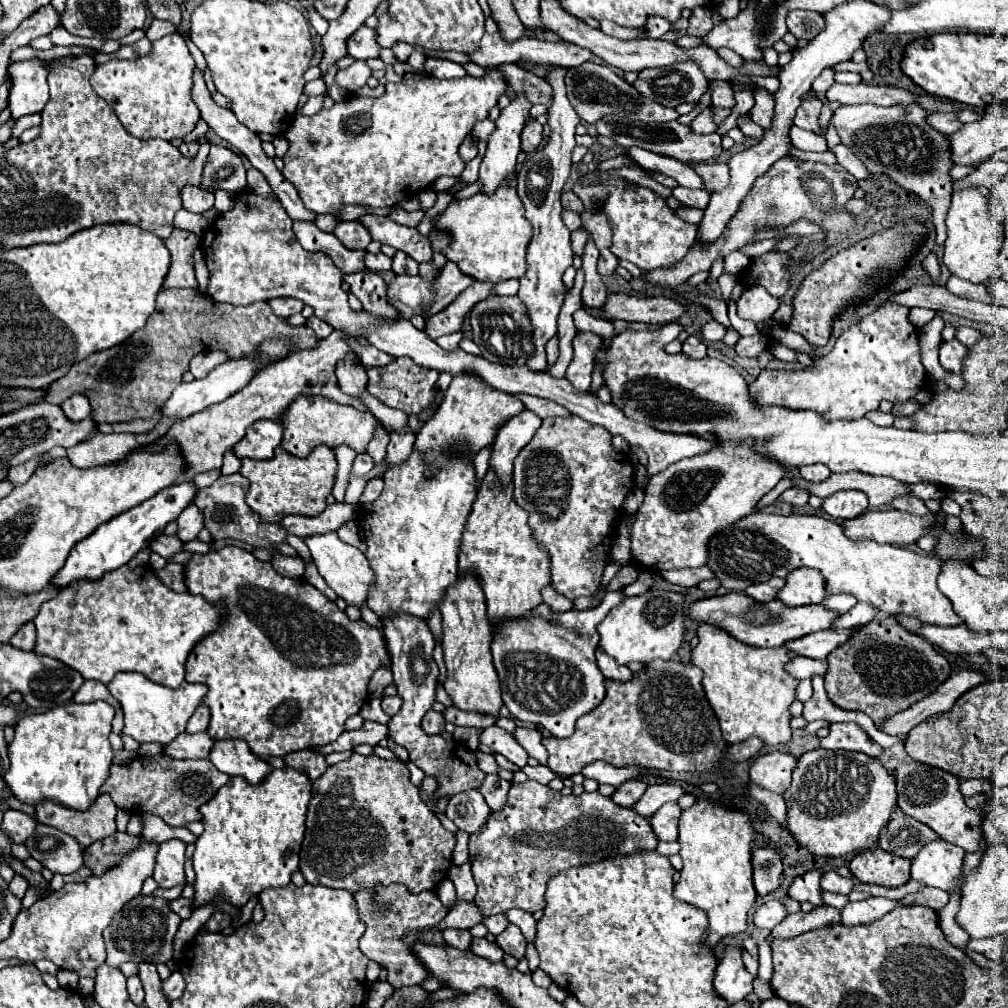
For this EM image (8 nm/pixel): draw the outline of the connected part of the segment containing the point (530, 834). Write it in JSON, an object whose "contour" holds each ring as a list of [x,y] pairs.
{"contour":[[[538,781],[514,783],[506,807],[492,811],[482,831],[470,835],[468,861],[478,887],[474,903],[484,917],[512,907],[534,913],[544,909],[546,883],[560,871],[598,859],[654,851],[656,845],[658,839],[646,817],[614,805],[610,797],[602,797],[598,791],[564,797]]]}

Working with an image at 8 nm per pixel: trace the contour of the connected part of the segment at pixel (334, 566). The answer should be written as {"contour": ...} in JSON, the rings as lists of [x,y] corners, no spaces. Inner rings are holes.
{"contour":[[[336,533],[312,535],[306,539],[306,545],[312,553],[312,559],[314,559],[320,575],[328,583],[328,587],[332,587],[338,593],[338,597],[342,597],[348,605],[362,607],[368,601],[370,589],[374,585],[374,571],[366,559],[366,555],[360,549],[356,549],[348,543],[342,543]]]}

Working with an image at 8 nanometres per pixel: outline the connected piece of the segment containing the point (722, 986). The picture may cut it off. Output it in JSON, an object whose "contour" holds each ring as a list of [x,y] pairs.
{"contour":[[[726,951],[714,977],[714,991],[728,1005],[742,1001],[752,991],[752,975],[744,969],[742,951]]]}

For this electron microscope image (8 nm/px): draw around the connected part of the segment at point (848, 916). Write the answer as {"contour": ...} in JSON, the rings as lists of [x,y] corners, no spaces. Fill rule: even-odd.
{"contour":[[[870,897],[864,901],[848,903],[842,909],[842,923],[844,925],[868,925],[882,919],[886,913],[902,905],[900,901],[886,899],[886,897]]]}

